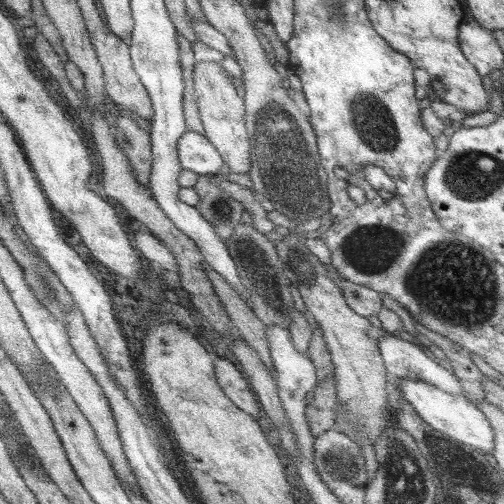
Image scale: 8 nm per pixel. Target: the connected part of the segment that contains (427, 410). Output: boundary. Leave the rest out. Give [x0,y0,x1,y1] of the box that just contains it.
[397,378,494,454]

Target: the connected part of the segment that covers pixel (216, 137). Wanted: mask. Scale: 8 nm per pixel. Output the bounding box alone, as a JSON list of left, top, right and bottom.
[193,63,251,174]

